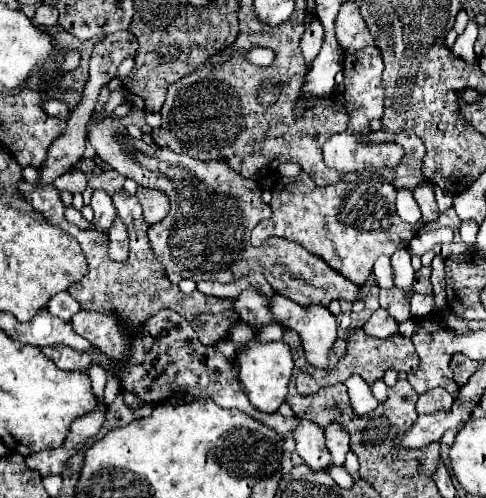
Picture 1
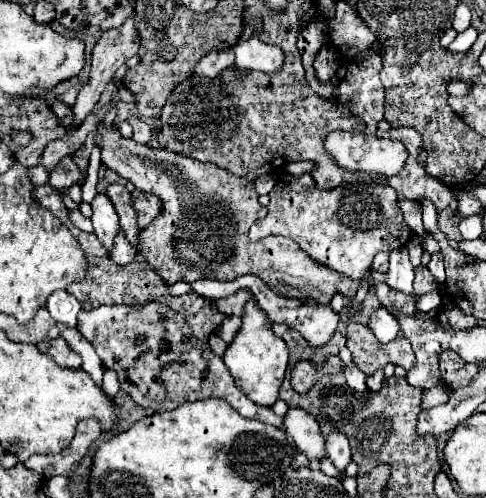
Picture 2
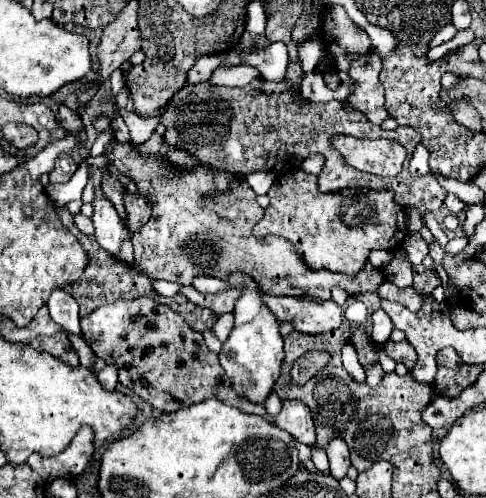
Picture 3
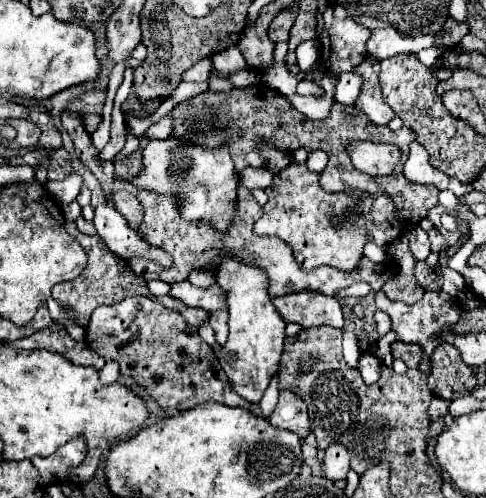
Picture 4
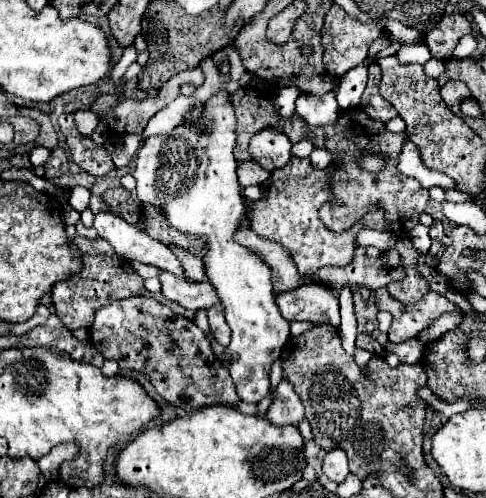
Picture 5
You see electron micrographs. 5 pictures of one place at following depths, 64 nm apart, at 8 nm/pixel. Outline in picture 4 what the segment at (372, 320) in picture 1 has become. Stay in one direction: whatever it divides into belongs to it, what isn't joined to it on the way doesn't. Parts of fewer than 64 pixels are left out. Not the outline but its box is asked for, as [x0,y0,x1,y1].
[374,310,392,336]

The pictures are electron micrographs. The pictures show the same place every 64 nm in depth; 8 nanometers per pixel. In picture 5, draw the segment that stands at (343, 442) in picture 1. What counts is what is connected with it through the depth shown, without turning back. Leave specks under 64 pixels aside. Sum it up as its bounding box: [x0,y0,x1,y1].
[322,448,350,482]

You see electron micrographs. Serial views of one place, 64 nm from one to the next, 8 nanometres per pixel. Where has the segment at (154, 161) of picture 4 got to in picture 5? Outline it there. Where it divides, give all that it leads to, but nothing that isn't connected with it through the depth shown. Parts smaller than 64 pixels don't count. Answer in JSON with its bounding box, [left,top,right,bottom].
[134,90,290,402]

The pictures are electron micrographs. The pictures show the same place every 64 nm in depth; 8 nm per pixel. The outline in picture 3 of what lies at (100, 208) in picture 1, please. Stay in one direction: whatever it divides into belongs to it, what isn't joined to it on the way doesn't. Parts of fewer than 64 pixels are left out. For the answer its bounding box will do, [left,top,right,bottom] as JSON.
[92,196,130,254]

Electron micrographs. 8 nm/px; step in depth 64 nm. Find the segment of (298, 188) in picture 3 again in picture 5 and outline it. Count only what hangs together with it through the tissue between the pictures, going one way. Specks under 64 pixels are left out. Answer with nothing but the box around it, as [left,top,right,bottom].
[250,156,390,276]

